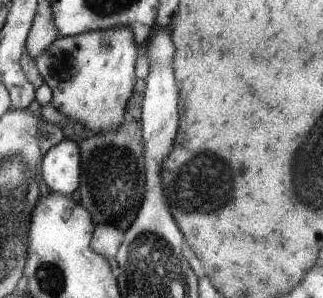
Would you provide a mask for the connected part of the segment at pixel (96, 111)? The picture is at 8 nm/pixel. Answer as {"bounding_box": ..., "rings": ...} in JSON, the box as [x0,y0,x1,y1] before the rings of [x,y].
{"bounding_box":[35,26,136,135],"rings":[[[127,26],[111,30],[57,37],[35,58],[43,82],[51,88],[53,105],[70,121],[89,128],[89,135],[117,132],[128,119],[129,99],[136,90],[136,35]]]}

